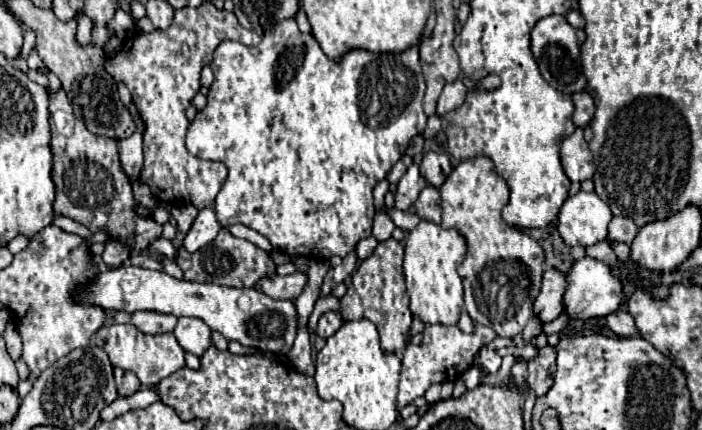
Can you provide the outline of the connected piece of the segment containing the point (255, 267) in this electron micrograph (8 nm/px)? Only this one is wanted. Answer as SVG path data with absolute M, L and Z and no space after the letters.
M226 228L220 230L220 234L216 236L216 240L212 240L212 244L200 248L200 252L188 254L184 252L184 248L180 248L176 264L182 268L186 280L190 282L204 282L232 288L252 288L260 280L260 276L272 276L276 272L276 264L268 252L260 250L256 244L244 238L230 236Z

